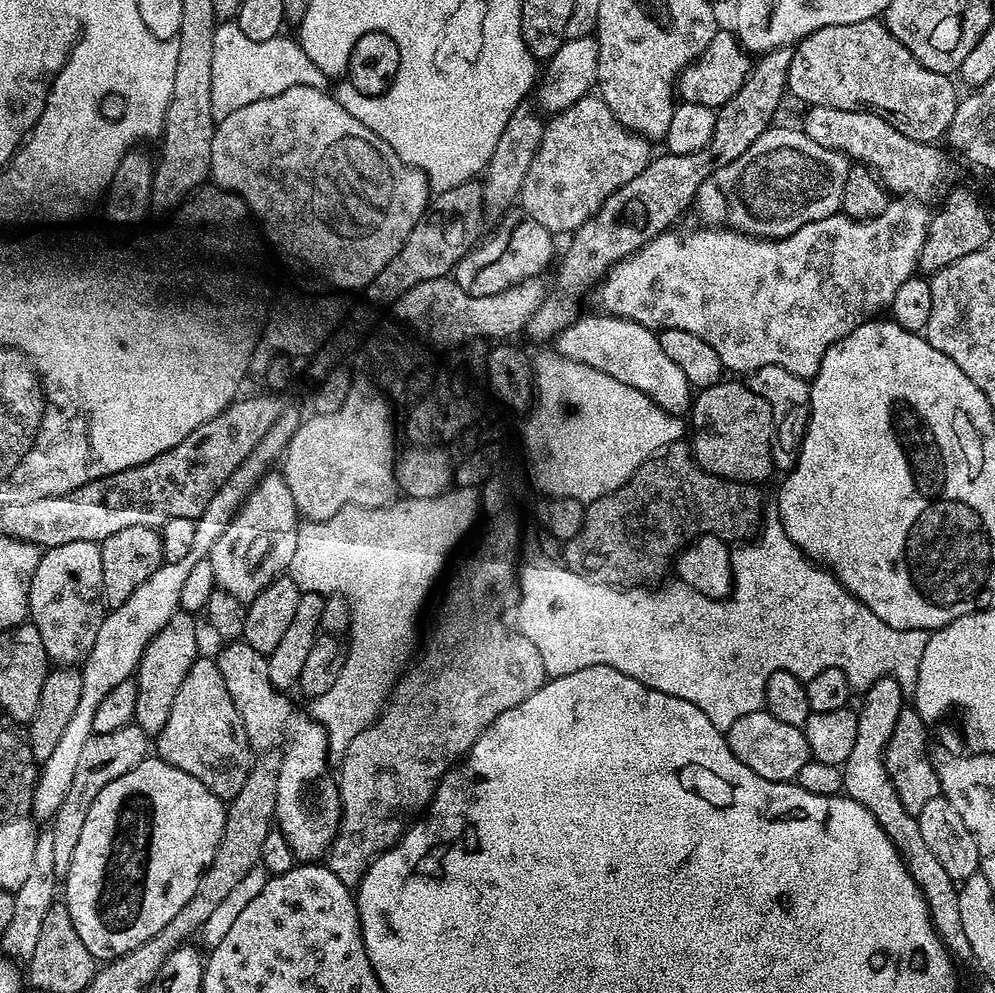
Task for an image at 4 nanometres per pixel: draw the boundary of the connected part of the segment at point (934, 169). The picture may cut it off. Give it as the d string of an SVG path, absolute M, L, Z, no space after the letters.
M813 104L804 116L802 131L806 138L818 142L835 152L841 152L849 161L867 164L875 172L889 193L900 198L927 201L944 180L944 156L935 143L923 144L914 138L906 138L877 112L855 112L834 106Z

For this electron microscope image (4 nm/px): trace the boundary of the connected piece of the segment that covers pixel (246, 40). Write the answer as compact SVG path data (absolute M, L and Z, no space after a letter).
M220 22L216 25L214 42L214 66L212 67L212 107L225 113L238 110L255 100L277 96L287 88L298 84L323 85L325 73L320 72L302 50L299 39L292 40L287 34L274 38L255 40L242 32L235 22Z

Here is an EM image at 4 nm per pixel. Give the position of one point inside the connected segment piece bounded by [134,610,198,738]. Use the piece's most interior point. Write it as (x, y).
(163, 664)

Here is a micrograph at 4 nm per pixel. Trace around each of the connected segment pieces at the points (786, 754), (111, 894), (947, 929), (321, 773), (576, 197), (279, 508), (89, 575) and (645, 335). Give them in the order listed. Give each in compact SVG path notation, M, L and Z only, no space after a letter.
M767 710L742 714L742 718L728 728L726 739L738 762L750 766L754 774L762 774L762 778L774 782L795 781L798 770L802 770L802 766L806 766L810 759L804 729L778 722L778 718L774 718Z
M146 758L134 770L122 774L122 778L114 778L98 798L94 798L94 803L90 806L90 811L86 814L85 824L82 826L82 835L78 838L78 847L74 850L74 862L70 862L70 870L62 884L63 903L67 904L70 910L70 918L74 922L74 930L78 930L78 938L86 942L86 950L95 956L97 961L107 962L116 959L117 956L125 956L130 950L142 946L150 938L154 938L194 898L194 890L198 890L200 879L208 869L208 864L214 858L218 850L218 842L224 833L224 813L226 811L225 801L219 800L202 782L198 782L190 774L170 766L165 760L159 758Z
M884 676L871 684L863 696L864 701L861 702L860 708L858 707L857 737L850 744L849 752L842 763L844 792L854 802L866 806L866 810L874 814L878 826L882 826L894 842L902 862L908 867L908 873L924 895L932 919L932 929L940 935L945 948L957 961L971 961L970 942L966 938L966 930L962 930L962 913L958 910L960 893L957 881L952 880L950 874L946 874L944 867L938 863L938 858L934 858L930 846L926 846L922 839L922 830L918 830L916 817L909 814L906 806L902 806L900 796L894 790L884 765L884 747L888 745L890 734L894 734L898 714L906 707L905 689L900 687L894 677Z
M243 639L225 643L223 647L220 656L215 657L216 665L222 670L222 682L226 682L230 698L234 698L249 745L257 753L268 752L284 740L280 768L275 769L275 827L286 838L288 849L297 861L323 861L340 831L340 789L337 777L328 773L328 735L307 711L296 712L295 706L287 700L289 697L277 692L268 681L265 653L254 650L254 646L245 644Z
M587 94L551 119L544 125L538 154L530 162L528 180L533 196L548 200L548 208L539 217L542 226L553 234L571 234L595 216L610 194L646 170L654 156L653 145L620 124L604 99L596 94Z
M265 471L256 481L207 558L214 570L217 589L245 602L256 598L270 581L287 573L297 543L300 524L296 507L283 475L272 471Z
M95 540L66 542L62 546L41 551L38 570L30 582L28 614L30 622L42 638L49 661L56 666L80 666L94 647L102 619L102 554L100 544Z
M607 314L595 315L581 315L570 326L563 328L554 338L555 351L561 356L602 370L610 374L610 378L626 382L626 386L634 386L667 412L687 413L694 399L693 386L686 374L682 374L682 369L667 354L662 354L659 335L633 320Z

